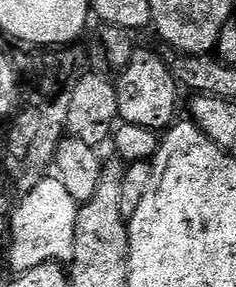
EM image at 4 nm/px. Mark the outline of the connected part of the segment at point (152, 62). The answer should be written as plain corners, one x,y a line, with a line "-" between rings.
138,49
125,70
116,75
115,85
117,87
117,116
124,125
161,132
172,126
178,117
179,83
176,73
171,66
168,66
163,59
156,58
151,51

